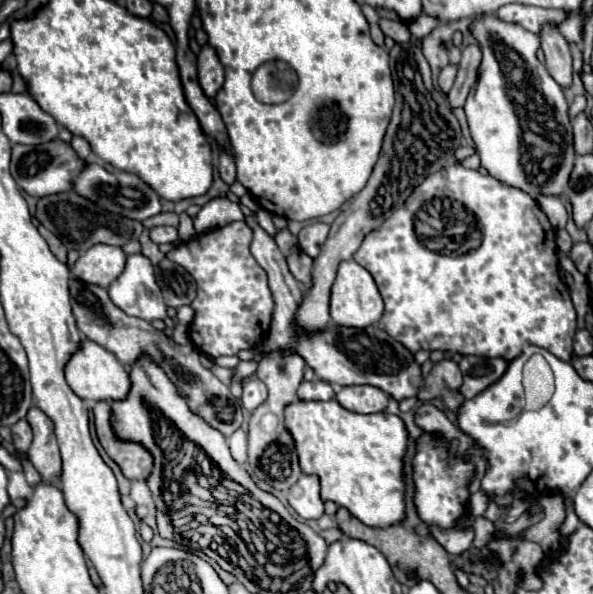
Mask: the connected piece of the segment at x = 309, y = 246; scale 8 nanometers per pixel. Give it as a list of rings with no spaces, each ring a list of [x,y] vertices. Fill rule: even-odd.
[[[314,222],[314,224],[304,226],[304,228],[298,232],[298,248],[300,248],[304,254],[308,254],[310,258],[316,258],[316,256],[320,254],[322,244],[326,242],[328,230],[330,230],[330,226],[324,224],[324,222]]]

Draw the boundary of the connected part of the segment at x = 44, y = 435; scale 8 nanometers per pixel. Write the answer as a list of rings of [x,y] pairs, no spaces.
[[[32,406],[28,410],[26,420],[34,430],[34,440],[32,446],[28,448],[30,462],[36,466],[36,470],[42,474],[44,480],[50,480],[52,476],[60,476],[62,460],[60,460],[52,420],[38,406]]]

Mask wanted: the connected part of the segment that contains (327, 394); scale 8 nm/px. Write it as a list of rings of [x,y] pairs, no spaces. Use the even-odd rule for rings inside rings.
[[[310,380],[310,382],[302,382],[298,388],[298,398],[300,400],[332,400],[334,392],[332,386],[326,384],[324,380]]]

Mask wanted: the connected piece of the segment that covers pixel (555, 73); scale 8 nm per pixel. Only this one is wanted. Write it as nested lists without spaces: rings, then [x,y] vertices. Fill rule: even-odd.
[[[544,24],[538,30],[540,50],[544,52],[544,66],[550,76],[560,86],[570,86],[572,82],[572,56],[566,38],[560,34],[558,24]]]

